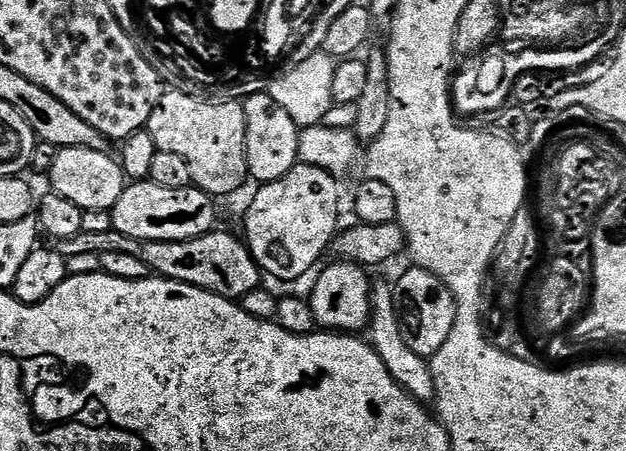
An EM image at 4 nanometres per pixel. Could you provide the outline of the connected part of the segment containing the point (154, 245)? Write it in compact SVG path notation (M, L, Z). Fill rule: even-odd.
M115 230L88 232L77 234L72 240L60 240L56 243L56 249L60 256L67 259L85 254L101 256L108 252L124 252L135 260L140 260L159 278L187 282L201 290L211 290L221 298L240 300L248 296L248 292L257 290L263 285L264 275L258 269L256 260L241 237L233 238L230 234L218 233L211 232L181 242L180 240L132 240Z

